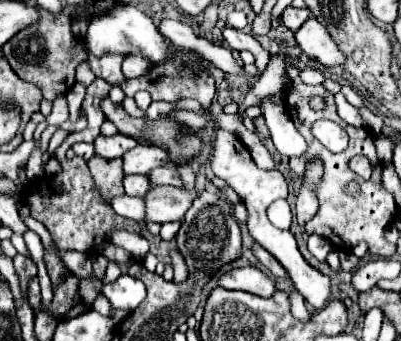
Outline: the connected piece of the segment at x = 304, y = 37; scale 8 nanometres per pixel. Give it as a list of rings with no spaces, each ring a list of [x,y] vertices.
[[[314,16],[308,18],[296,32],[296,42],[312,60],[318,60],[322,66],[340,66],[346,62],[344,52]]]

